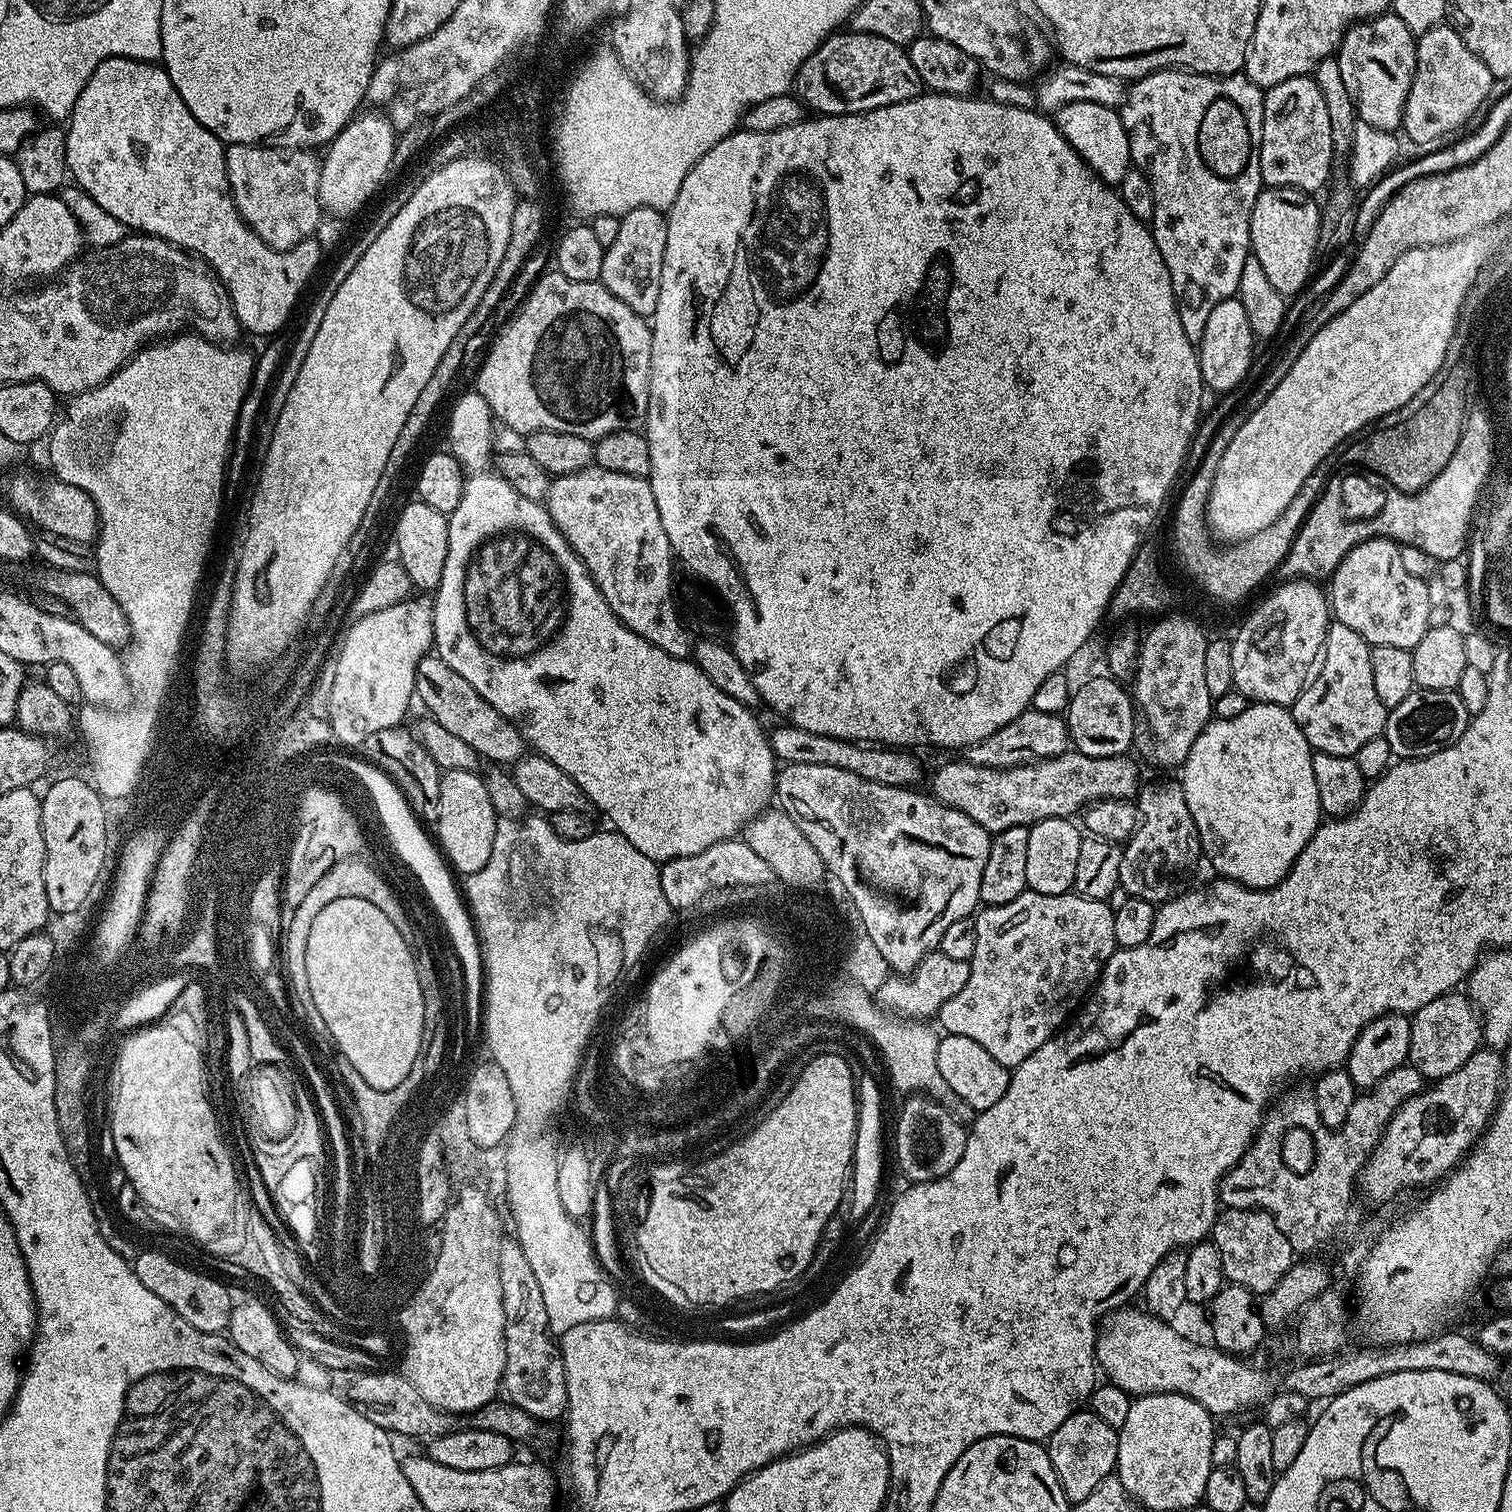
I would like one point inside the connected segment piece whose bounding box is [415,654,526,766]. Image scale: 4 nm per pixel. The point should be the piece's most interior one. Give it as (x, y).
(451, 700)

